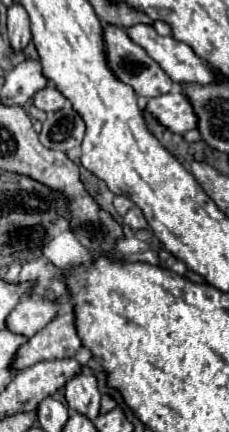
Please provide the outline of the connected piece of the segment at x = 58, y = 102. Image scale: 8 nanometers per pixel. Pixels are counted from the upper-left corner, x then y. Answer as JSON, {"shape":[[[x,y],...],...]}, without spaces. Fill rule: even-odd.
{"shape":[[[48,85],[44,89],[40,89],[36,95],[34,95],[34,105],[46,113],[54,113],[54,111],[60,111],[64,107],[66,99],[62,97],[62,93],[58,93],[56,87]]]}

